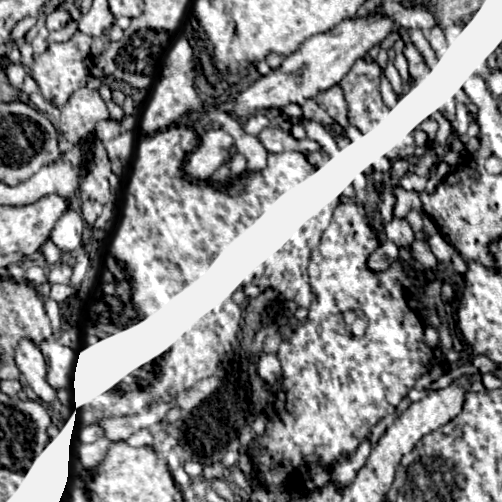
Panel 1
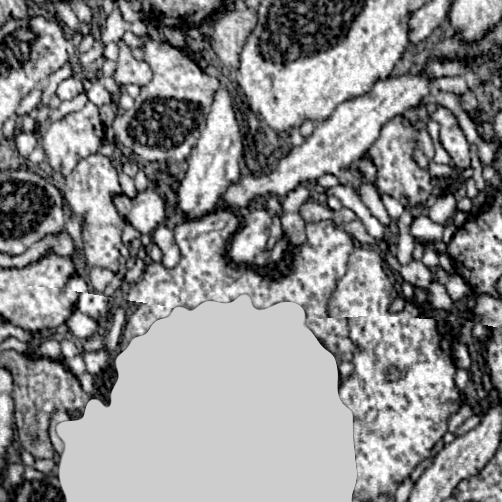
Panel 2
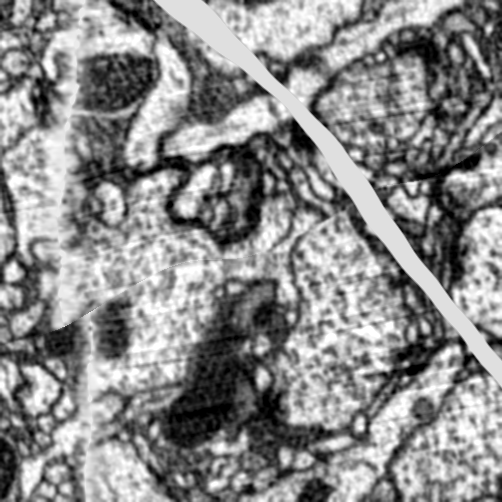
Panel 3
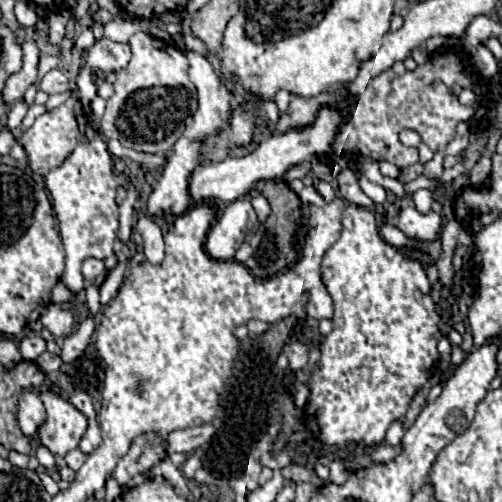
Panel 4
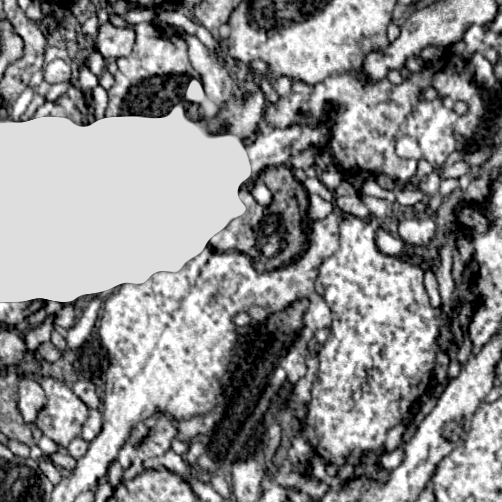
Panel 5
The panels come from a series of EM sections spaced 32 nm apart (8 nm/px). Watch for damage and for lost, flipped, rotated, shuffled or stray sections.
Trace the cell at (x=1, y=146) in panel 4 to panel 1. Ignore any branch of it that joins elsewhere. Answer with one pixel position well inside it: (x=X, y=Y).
(x=15, y=73)

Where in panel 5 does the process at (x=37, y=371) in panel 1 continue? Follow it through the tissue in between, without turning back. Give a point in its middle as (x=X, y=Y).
(x=32, y=397)

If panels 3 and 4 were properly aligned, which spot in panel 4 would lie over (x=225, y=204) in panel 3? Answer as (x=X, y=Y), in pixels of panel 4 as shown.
(x=262, y=239)

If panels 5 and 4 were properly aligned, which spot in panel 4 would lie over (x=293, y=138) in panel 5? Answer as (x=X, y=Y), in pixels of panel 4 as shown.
(x=290, y=149)

